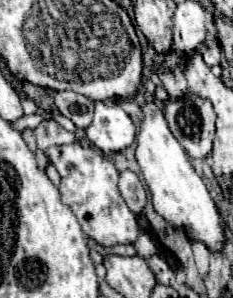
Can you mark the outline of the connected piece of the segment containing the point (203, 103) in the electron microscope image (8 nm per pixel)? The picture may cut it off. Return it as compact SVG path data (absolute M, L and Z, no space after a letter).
M188 94L180 100L170 100L164 114L172 134L192 160L204 160L212 152L216 114L208 100Z

